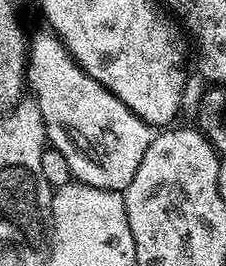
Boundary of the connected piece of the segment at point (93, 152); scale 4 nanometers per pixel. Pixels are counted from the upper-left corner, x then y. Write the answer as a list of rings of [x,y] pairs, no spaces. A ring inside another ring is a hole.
[[[51,32],[38,35],[33,42],[31,39],[26,54],[26,82],[30,90],[32,86],[38,108],[42,108],[51,149],[66,156],[73,179],[103,190],[125,190],[134,180],[146,148],[150,148],[153,127],[77,66],[68,49]]]

